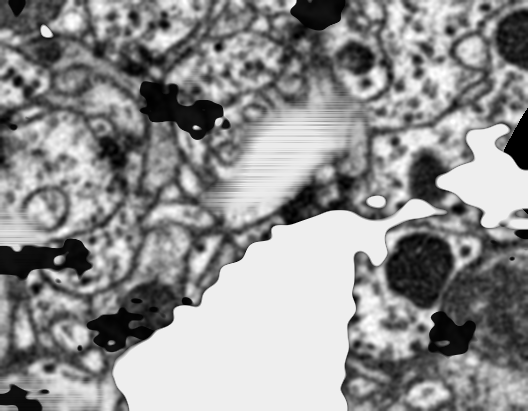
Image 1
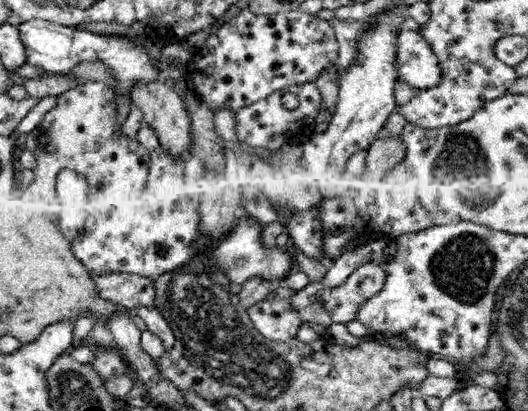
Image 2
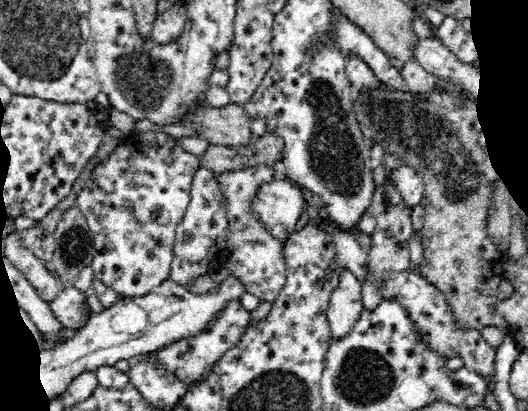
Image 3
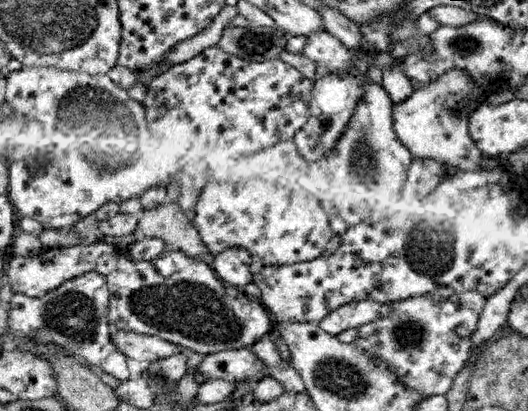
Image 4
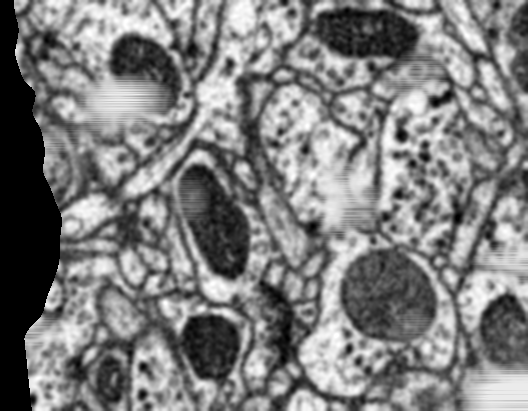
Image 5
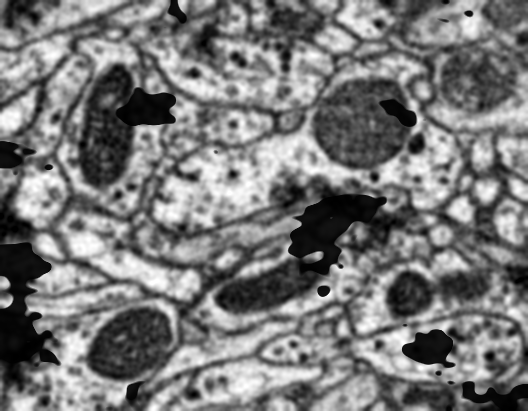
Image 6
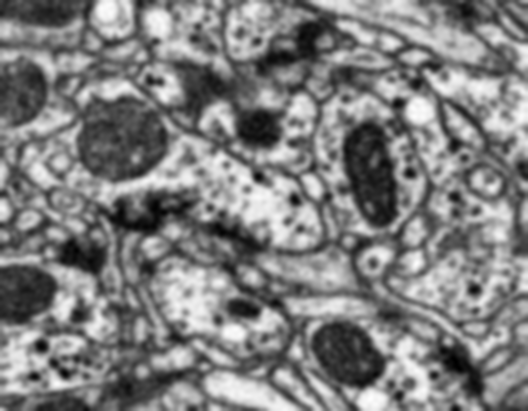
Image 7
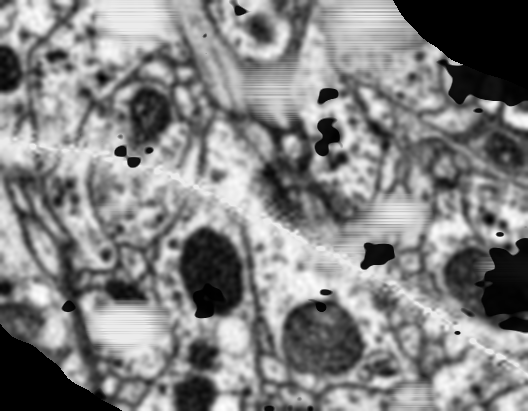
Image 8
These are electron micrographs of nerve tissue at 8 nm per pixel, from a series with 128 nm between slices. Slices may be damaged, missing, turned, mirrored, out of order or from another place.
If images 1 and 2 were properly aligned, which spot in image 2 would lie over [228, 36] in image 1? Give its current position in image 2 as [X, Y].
[268, 20]

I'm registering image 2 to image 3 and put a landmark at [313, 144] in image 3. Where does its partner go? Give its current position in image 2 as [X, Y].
[221, 237]

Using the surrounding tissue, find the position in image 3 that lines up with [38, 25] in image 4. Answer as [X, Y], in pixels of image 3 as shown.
[47, 25]

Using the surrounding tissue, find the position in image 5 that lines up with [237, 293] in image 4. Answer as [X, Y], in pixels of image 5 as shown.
[233, 176]

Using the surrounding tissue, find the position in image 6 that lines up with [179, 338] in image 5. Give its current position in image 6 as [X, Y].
[394, 326]

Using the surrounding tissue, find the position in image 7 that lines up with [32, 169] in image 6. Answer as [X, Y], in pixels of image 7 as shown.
[447, 180]

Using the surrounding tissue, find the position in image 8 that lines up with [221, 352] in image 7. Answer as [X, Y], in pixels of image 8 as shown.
[358, 107]

